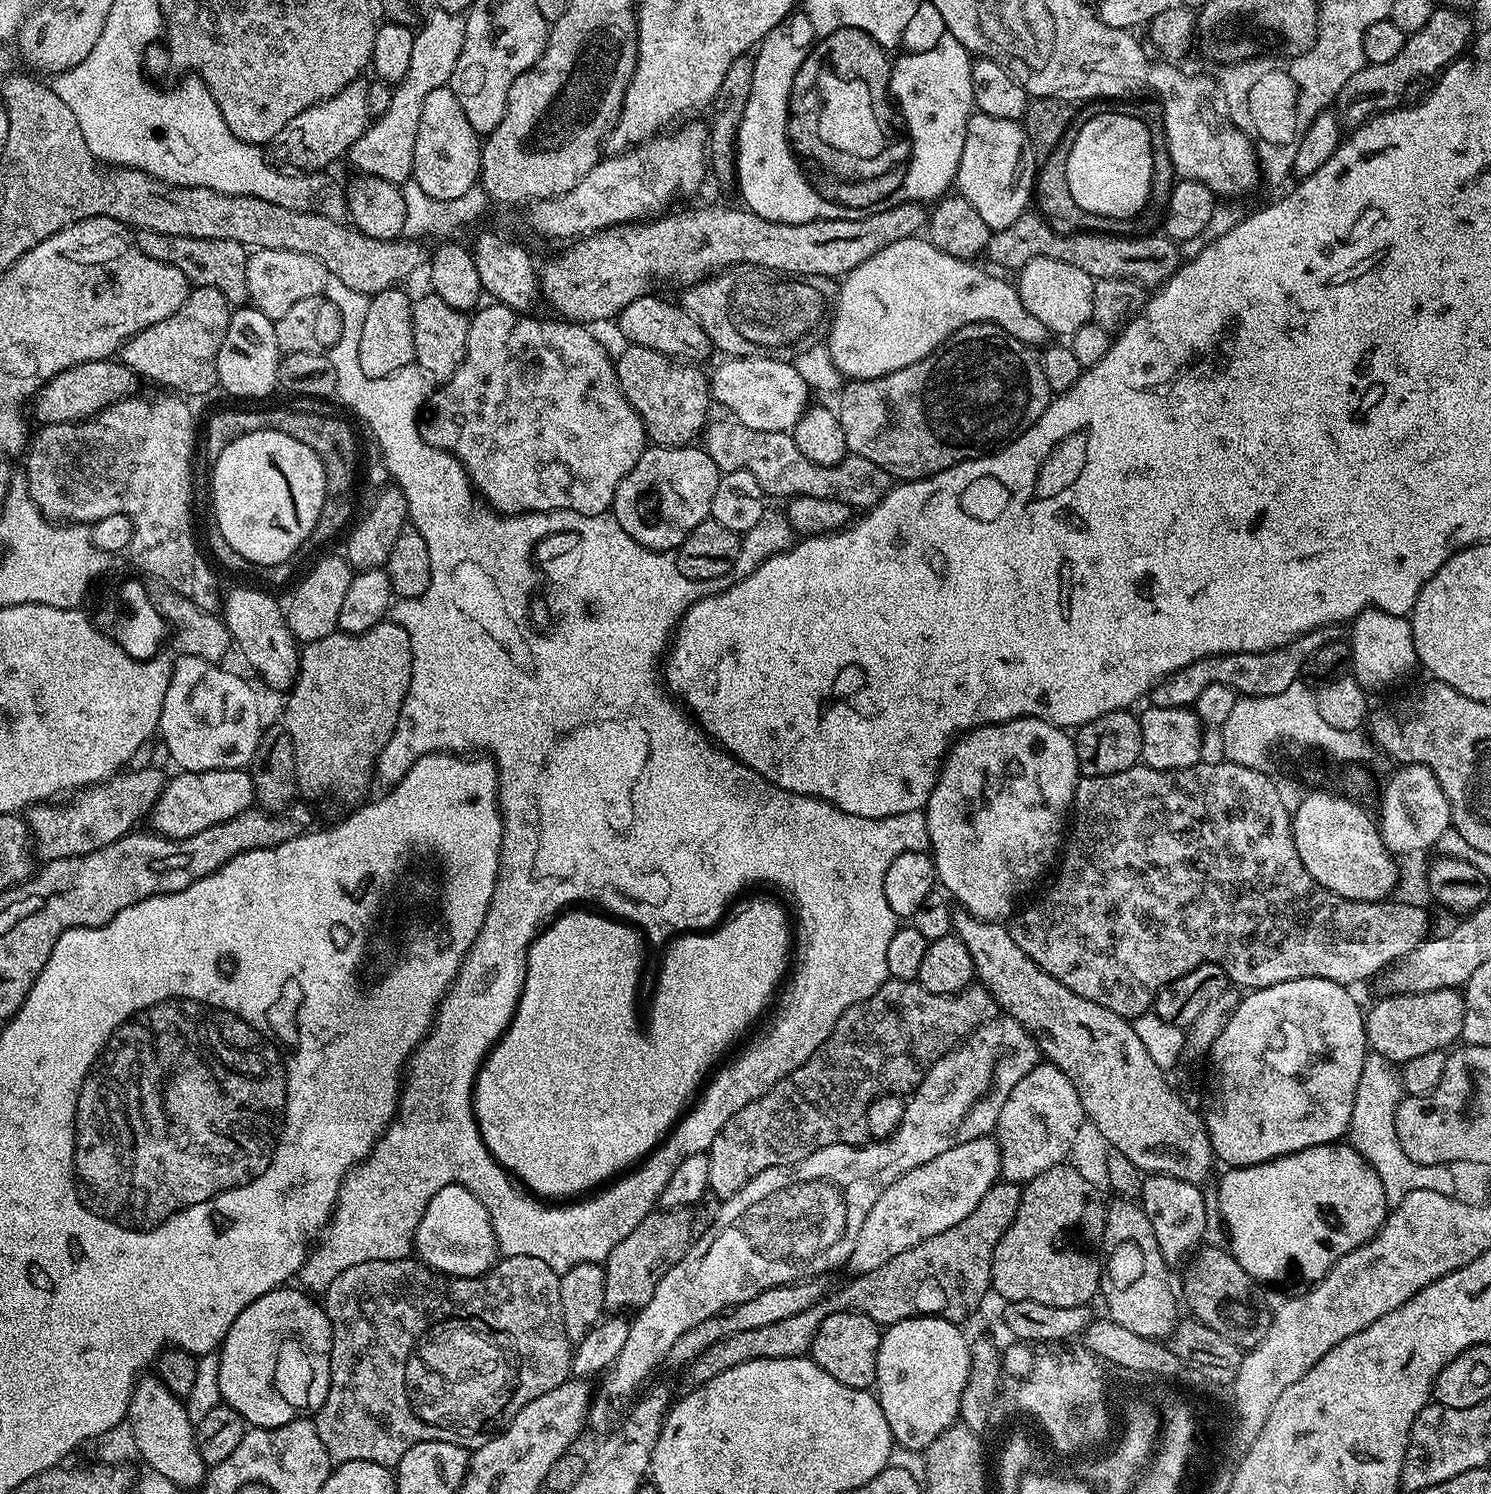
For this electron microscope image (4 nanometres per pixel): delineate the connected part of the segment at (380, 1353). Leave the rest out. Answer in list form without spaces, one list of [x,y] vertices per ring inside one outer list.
[[[504,1256],[497,1259],[496,1263],[484,1273],[483,1276],[458,1276],[455,1278],[445,1278],[443,1275],[432,1271],[426,1264],[421,1264],[419,1259],[405,1258],[402,1260],[371,1260],[370,1262],[358,1262],[358,1266],[350,1266],[350,1270],[342,1270],[338,1274],[338,1278],[334,1278],[334,1282],[330,1282],[330,1286],[322,1293],[322,1307],[326,1318],[330,1322],[330,1330],[332,1331],[332,1349],[330,1350],[330,1386],[326,1398],[322,1402],[319,1412],[315,1413],[314,1423],[318,1430],[318,1438],[322,1438],[322,1446],[326,1446],[329,1458],[332,1459],[333,1465],[345,1464],[346,1462],[354,1462],[361,1460],[362,1462],[378,1462],[379,1464],[387,1464],[395,1466],[402,1458],[402,1454],[398,1454],[402,1448],[410,1450],[410,1446],[426,1442],[429,1436],[436,1436],[445,1444],[454,1444],[464,1450],[475,1450],[481,1448],[488,1441],[489,1437],[497,1428],[507,1427],[507,1424],[513,1420],[522,1406],[526,1406],[526,1402],[530,1402],[534,1398],[542,1398],[542,1394],[546,1394],[546,1390],[554,1390],[558,1386],[562,1386],[564,1381],[569,1379],[572,1372],[572,1355],[574,1351],[573,1341],[568,1339],[566,1334],[566,1326],[562,1326],[562,1302],[560,1301],[560,1273],[550,1270],[550,1266],[546,1266],[546,1262],[542,1262],[538,1258],[526,1258],[525,1256]]]

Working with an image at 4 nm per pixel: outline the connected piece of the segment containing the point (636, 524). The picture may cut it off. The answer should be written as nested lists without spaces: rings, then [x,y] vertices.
[[[659,446],[645,447],[644,453],[638,458],[634,470],[622,478],[618,490],[612,499],[611,515],[616,517],[618,526],[634,538],[644,548],[653,552],[671,553],[703,520],[712,514],[714,490],[718,490],[718,482],[722,473],[720,467],[704,452],[700,446],[685,446],[683,448],[661,448]]]

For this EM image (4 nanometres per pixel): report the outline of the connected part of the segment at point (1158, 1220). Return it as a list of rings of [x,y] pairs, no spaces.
[[[1148,1174],[1144,1176],[1144,1185],[1140,1188],[1138,1200],[1146,1218],[1150,1218],[1150,1226],[1154,1226],[1154,1238],[1158,1238],[1158,1246],[1165,1260],[1175,1262],[1187,1248],[1195,1249],[1201,1243],[1206,1221],[1201,1185],[1187,1184],[1182,1182],[1182,1178]]]

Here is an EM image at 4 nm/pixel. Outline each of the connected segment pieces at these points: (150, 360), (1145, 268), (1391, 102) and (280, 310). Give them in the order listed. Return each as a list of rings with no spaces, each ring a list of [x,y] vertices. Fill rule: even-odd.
[[[193,287],[189,291],[186,302],[177,312],[170,314],[162,322],[154,322],[146,330],[142,330],[136,336],[132,336],[125,342],[124,347],[118,353],[120,363],[124,364],[137,377],[153,380],[156,384],[165,384],[165,389],[185,397],[204,396],[213,387],[217,387],[216,359],[218,350],[222,346],[222,338],[226,338],[226,326],[230,315],[228,299],[218,290],[213,288]]]
[[[1025,210],[1010,226],[995,229],[988,237],[986,256],[1000,268],[1019,270],[1034,258],[1052,258],[1070,263],[1078,270],[1085,271],[1092,279],[1122,278],[1135,280],[1152,290],[1166,283],[1176,273],[1182,261],[1177,241],[1167,235],[1136,234],[1109,236],[1103,232],[1056,232],[1043,216],[1032,210]]]
[[[1436,6],[1432,17],[1420,30],[1405,39],[1402,50],[1390,62],[1381,64],[1365,63],[1358,74],[1350,77],[1350,82],[1342,86],[1338,97],[1339,115],[1345,125],[1359,126],[1374,116],[1401,107],[1404,91],[1415,80],[1426,76],[1435,77],[1444,71],[1453,60],[1460,59],[1473,39],[1472,20],[1467,11],[1458,8]]]
[[[255,249],[249,255],[246,266],[246,286],[248,299],[262,314],[272,320],[282,318],[302,298],[314,298],[321,295],[328,285],[327,270],[318,262],[318,258],[310,258],[310,254],[298,254],[294,250]]]

